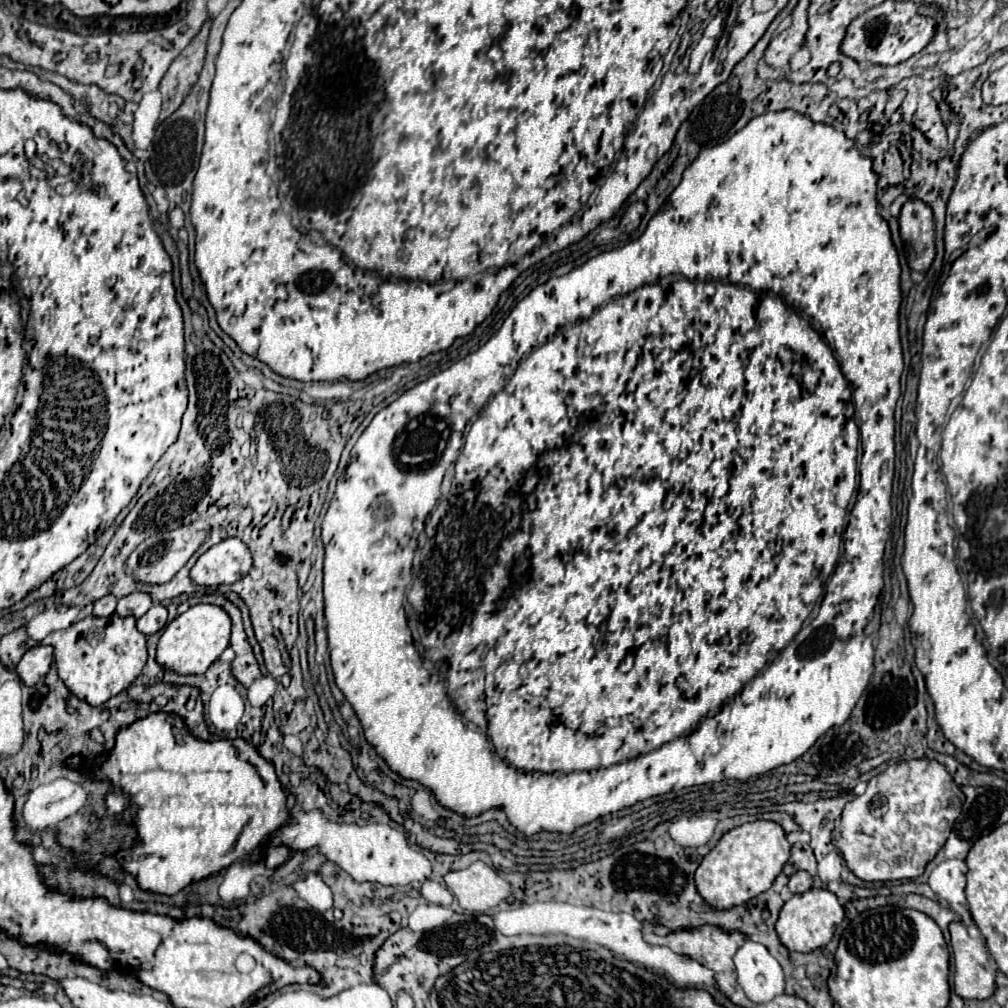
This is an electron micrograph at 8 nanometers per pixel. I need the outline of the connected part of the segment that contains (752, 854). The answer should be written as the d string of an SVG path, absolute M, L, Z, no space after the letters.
M755 820L731 828L721 836L717 846L701 860L695 872L695 884L703 900L713 908L727 910L765 892L777 874L781 872L783 864L787 862L791 852L791 844L787 842L785 830L771 820Z

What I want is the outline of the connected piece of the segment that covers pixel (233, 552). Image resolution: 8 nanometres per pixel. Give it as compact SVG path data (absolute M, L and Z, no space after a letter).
M225 538L199 556L191 568L191 580L201 586L233 584L253 568L249 546L239 538Z

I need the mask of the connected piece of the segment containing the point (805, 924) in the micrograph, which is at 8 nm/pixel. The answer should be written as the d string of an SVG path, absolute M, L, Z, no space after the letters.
M811 888L803 894L793 894L781 908L779 920L775 924L775 930L779 934L779 940L789 948L797 952L811 952L817 948L823 948L831 942L833 932L837 924L843 920L843 906L839 904L837 896L825 888Z

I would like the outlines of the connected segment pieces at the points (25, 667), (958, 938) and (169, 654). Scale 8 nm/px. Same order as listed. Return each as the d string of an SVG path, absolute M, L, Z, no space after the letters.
M37 644L33 648L29 648L25 652L25 656L21 658L21 662L17 664L17 674L21 676L21 680L31 686L35 684L41 676L45 676L51 668L53 662L53 648L51 646L43 646Z
M951 922L951 946L955 958L955 992L961 998L989 998L995 990L995 968L987 960L981 938L971 938L963 922Z
M195 604L187 612L179 614L161 634L157 644L157 662L165 668L183 674L203 674L229 646L231 636L231 618L229 614L215 604Z

